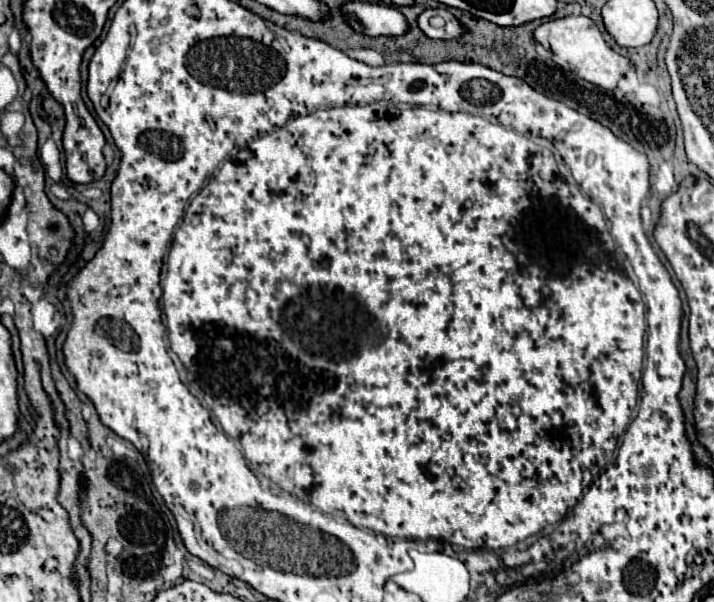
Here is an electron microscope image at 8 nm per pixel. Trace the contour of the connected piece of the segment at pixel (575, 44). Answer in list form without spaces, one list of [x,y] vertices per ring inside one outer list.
[[[566,16],[560,20],[548,20],[544,24],[540,24],[534,32],[534,38],[552,52],[552,60],[562,66],[568,72],[578,74],[580,78],[584,78],[590,84],[596,84],[604,90],[614,90],[618,86],[618,80],[622,76],[626,76],[626,72],[630,68],[634,68],[632,60],[614,52],[602,32],[598,30],[598,26],[586,18],[586,16]]]

